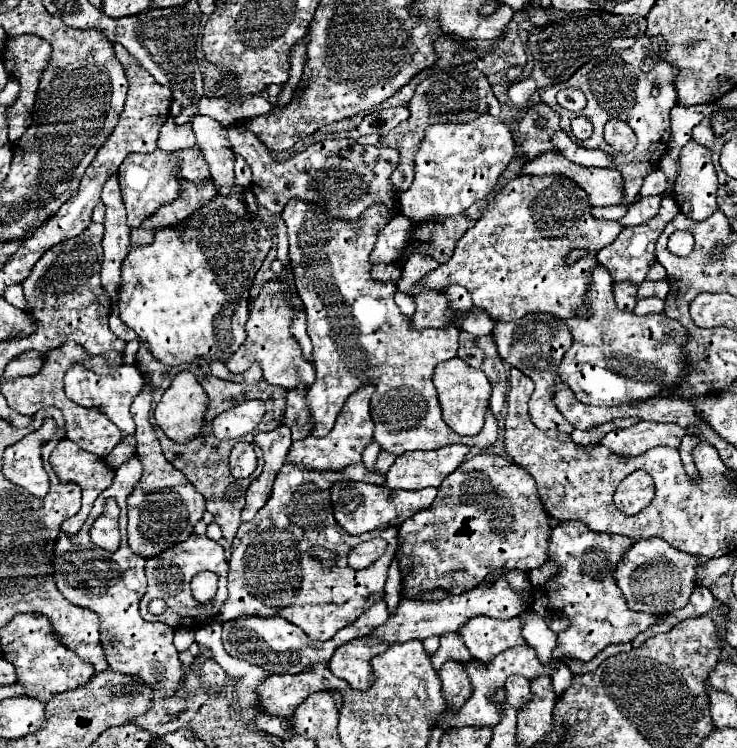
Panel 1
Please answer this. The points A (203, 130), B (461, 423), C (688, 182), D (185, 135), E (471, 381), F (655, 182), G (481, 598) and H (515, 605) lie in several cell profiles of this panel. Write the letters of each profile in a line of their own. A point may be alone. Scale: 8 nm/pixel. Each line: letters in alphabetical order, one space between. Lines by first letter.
A
B E
C
D
F
G H

